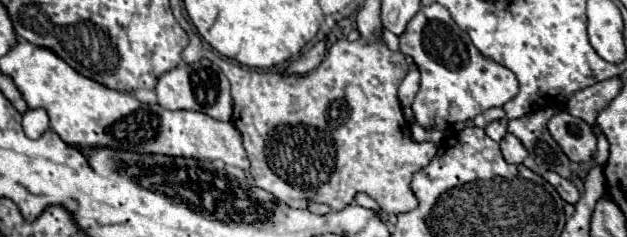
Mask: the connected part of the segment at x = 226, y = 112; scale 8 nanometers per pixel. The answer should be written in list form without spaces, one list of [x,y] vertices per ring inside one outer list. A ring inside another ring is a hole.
[[[202,58],[190,66],[180,64],[174,70],[160,76],[156,86],[156,98],[158,104],[166,110],[196,110],[222,122],[228,122],[232,116],[232,96],[230,96],[228,78],[220,70],[220,66],[210,62],[208,58]]]

